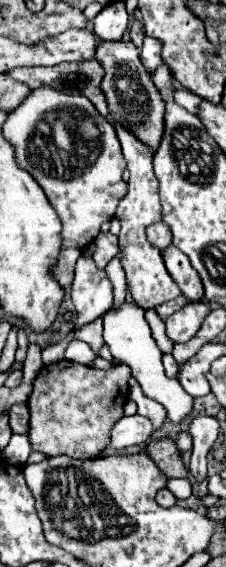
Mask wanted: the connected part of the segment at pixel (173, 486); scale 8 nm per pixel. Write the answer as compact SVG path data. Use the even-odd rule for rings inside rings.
M187 478L183 480L169 480L169 486L167 486L177 498L189 498L193 494L193 486Z

